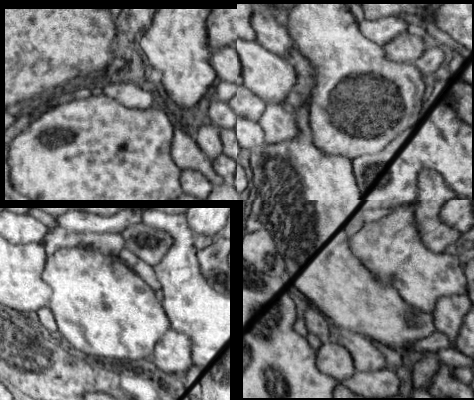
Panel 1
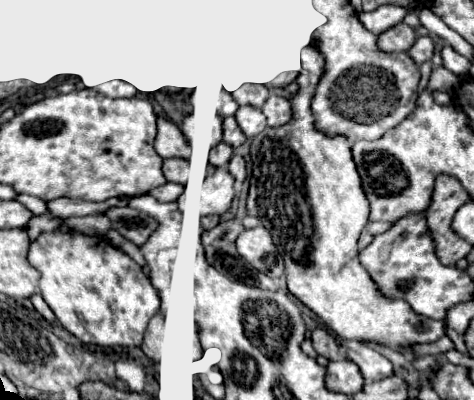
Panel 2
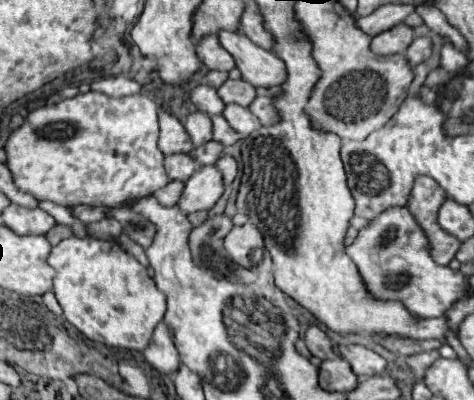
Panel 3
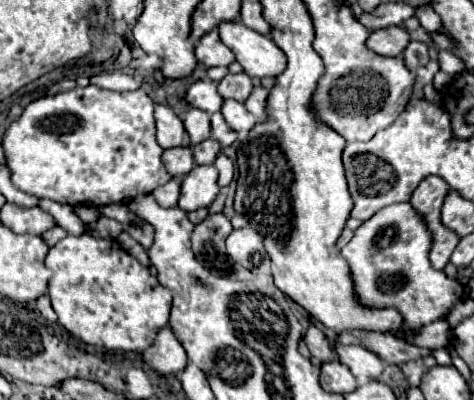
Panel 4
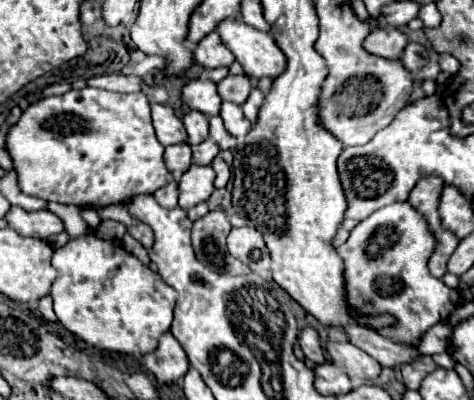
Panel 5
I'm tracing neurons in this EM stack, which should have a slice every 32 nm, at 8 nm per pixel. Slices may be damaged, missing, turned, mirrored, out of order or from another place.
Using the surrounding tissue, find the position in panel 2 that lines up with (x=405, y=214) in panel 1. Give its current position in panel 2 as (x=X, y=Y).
(x=417, y=227)

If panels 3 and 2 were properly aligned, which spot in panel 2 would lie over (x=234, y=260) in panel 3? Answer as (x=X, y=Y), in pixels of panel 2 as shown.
(x=247, y=263)

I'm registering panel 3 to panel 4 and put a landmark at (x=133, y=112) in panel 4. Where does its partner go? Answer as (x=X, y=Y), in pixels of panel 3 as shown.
(x=134, y=116)

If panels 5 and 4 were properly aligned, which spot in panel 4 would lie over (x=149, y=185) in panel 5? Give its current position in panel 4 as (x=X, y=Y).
(x=147, y=186)

